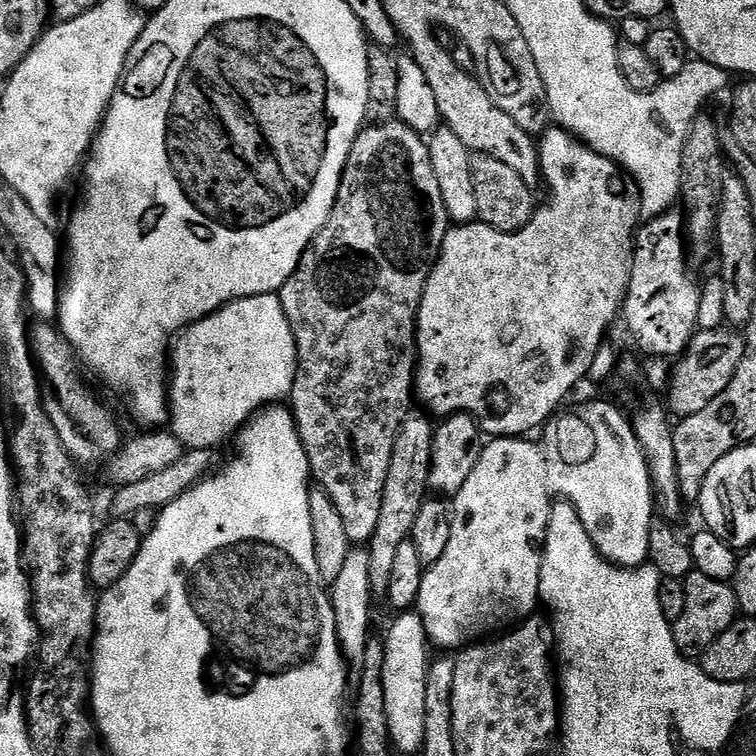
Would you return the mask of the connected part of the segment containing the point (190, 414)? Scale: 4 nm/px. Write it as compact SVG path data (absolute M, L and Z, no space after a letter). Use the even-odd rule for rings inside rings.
M279 295L242 298L211 312L175 337L170 352L168 402L171 432L184 443L185 449L219 449L219 444L227 436L235 437L257 412L291 397L296 362L296 339L280 305Z

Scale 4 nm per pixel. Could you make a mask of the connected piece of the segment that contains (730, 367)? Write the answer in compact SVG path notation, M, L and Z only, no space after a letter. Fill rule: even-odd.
M727 326L697 331L684 355L675 361L672 379L666 389L667 411L673 417L683 418L706 410L706 406L710 406L710 402L730 386L730 378L734 378L734 370L738 370L743 353L744 337L739 331Z

